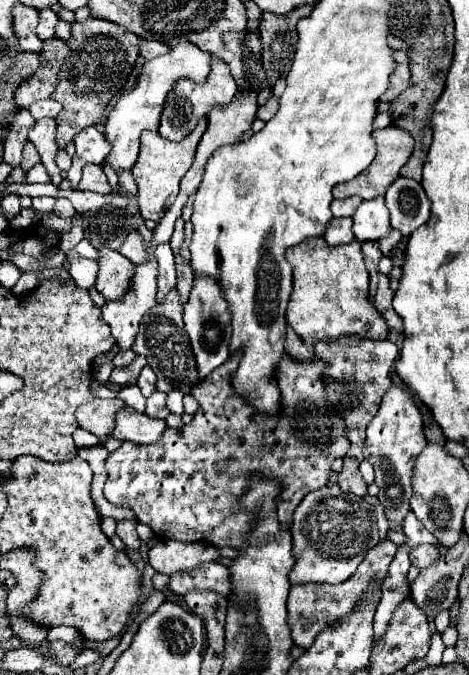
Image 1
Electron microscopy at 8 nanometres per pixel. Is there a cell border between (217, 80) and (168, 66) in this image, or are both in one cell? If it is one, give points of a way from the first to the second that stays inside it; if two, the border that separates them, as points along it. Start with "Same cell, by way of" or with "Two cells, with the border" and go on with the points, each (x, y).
Two cells, with the border (158, 130), (165, 100), (168, 93), (172, 90), (175, 80), (190, 78), (197, 82), (204, 82), (210, 74), (211, 54)

